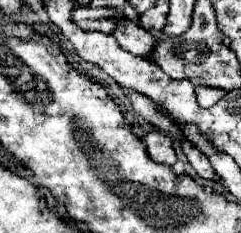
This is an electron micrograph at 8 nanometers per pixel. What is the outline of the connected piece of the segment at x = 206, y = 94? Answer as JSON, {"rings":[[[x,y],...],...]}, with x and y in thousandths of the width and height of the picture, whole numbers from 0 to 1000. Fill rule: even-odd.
{"rings":[[[809,369],[809,403],[817,403],[817,438],[834,464],[876,464],[892,438],[909,438],[934,412],[925,386],[851,378],[851,369]]]}

